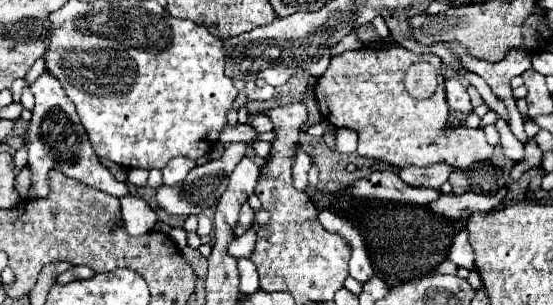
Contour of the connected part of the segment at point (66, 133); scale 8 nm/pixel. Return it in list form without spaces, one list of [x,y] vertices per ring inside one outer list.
[[[44,71],[34,85],[30,85],[30,91],[36,97],[36,105],[32,111],[32,121],[28,123],[28,133],[24,137],[26,145],[28,145],[28,167],[32,169],[32,181],[34,187],[28,195],[28,199],[38,199],[44,197],[48,193],[48,171],[50,169],[58,169],[64,175],[70,175],[72,179],[78,179],[82,183],[86,183],[92,189],[104,191],[112,197],[126,197],[130,195],[130,189],[126,183],[118,183],[112,173],[102,167],[100,159],[94,155],[94,149],[88,141],[86,129],[82,127],[74,103],[68,99],[68,95],[64,95],[64,87],[60,85],[60,81],[56,81],[54,75],[50,75],[48,71]]]

